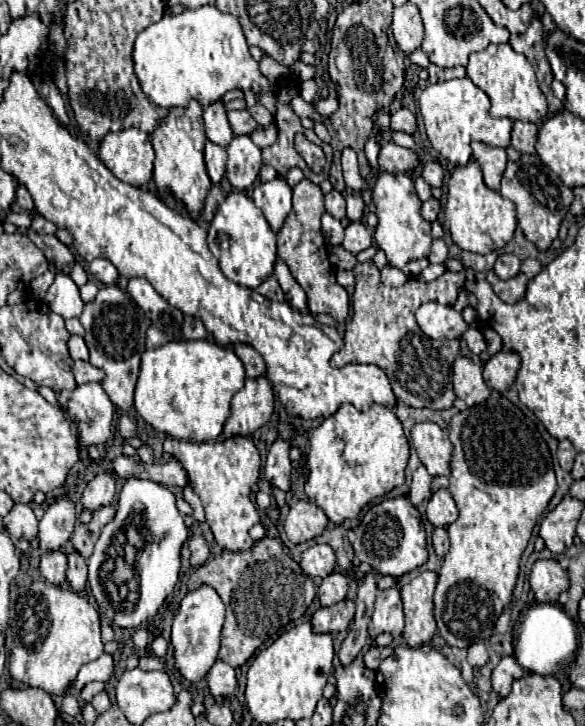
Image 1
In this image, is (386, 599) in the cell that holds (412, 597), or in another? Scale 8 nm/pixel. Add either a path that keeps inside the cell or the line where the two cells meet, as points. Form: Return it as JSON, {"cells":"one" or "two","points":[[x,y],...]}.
{"cells":"two","points":[[400,589],[405,613],[405,628],[403,630],[403,635],[401,639]]}

